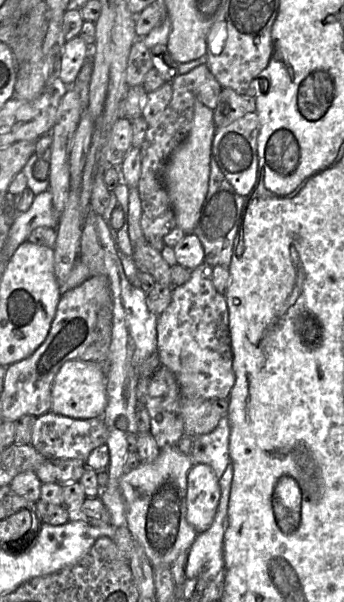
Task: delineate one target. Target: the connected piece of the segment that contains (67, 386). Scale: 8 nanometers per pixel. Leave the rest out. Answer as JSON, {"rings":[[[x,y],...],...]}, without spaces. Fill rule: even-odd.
{"rings":[[[74,359],[62,365],[52,387],[51,412],[76,419],[101,418],[107,406],[107,378],[99,363]]]}

